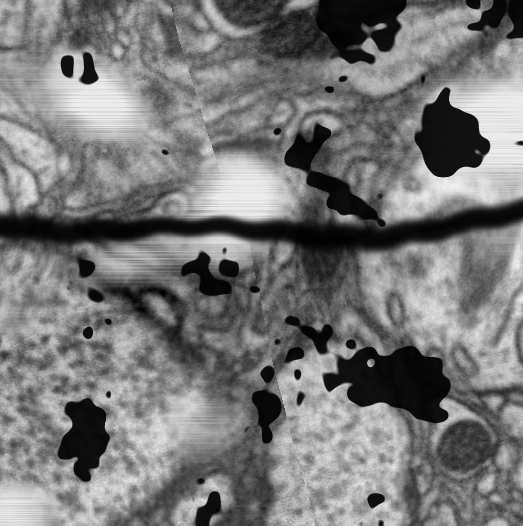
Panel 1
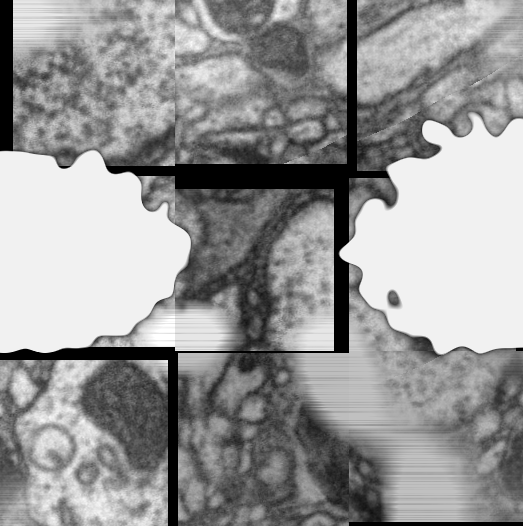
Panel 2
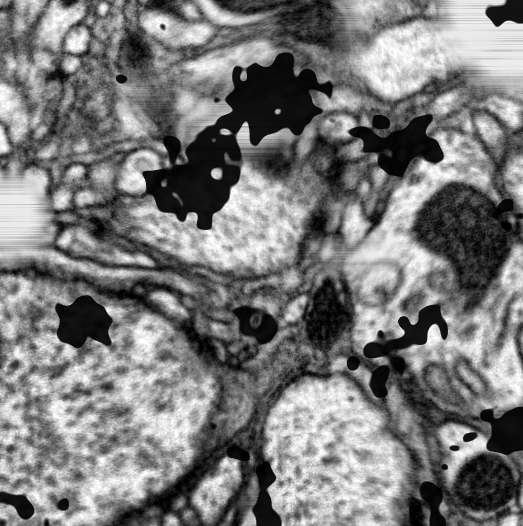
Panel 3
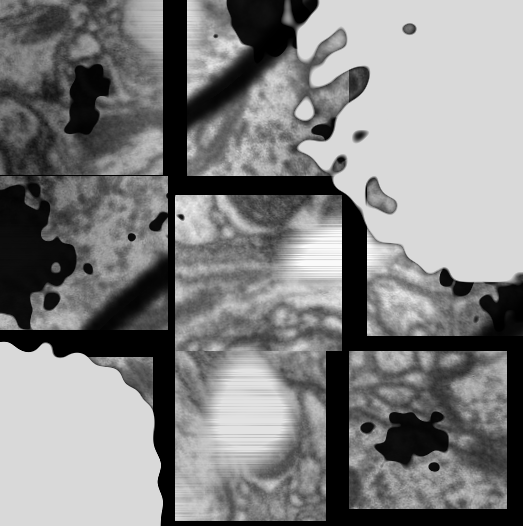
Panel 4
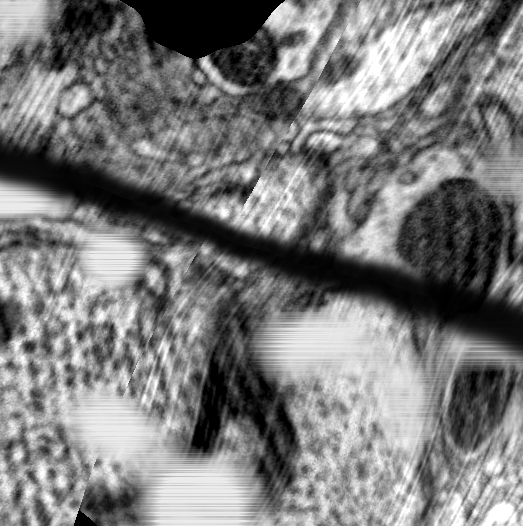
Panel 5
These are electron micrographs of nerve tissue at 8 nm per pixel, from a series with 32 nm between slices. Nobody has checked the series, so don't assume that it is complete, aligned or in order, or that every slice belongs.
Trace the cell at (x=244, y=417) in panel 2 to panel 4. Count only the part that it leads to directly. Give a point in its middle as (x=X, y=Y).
(x=86, y=45)

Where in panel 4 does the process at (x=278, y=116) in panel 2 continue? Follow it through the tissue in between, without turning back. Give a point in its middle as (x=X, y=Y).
(x=281, y=318)

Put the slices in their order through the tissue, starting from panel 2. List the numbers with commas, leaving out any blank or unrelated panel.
2, 3, 1, 5, 4

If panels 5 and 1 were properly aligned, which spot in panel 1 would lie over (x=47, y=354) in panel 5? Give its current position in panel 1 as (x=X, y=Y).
(x=26, y=363)

